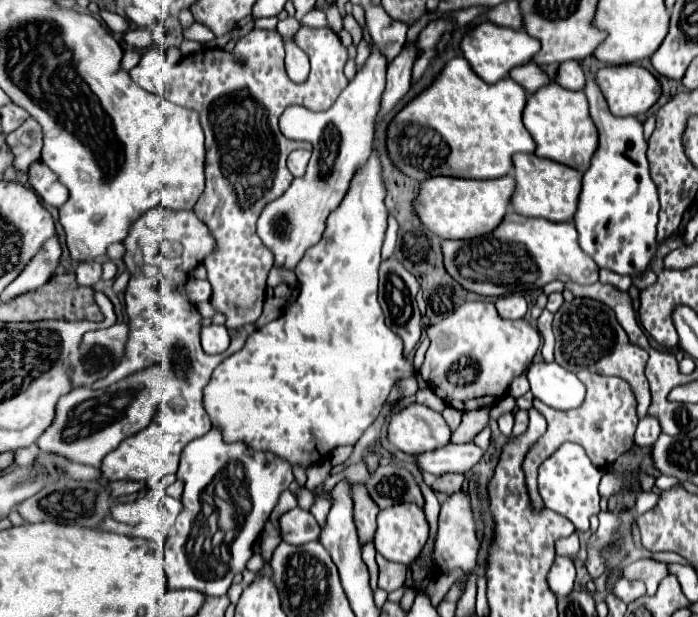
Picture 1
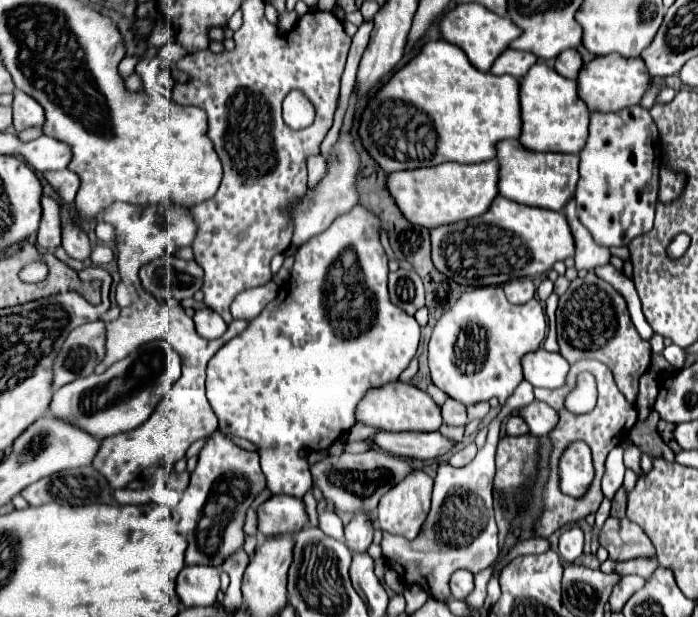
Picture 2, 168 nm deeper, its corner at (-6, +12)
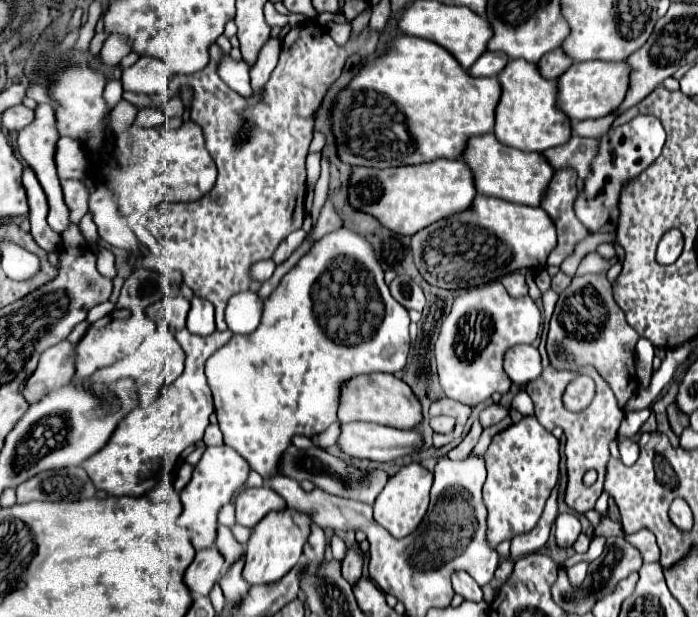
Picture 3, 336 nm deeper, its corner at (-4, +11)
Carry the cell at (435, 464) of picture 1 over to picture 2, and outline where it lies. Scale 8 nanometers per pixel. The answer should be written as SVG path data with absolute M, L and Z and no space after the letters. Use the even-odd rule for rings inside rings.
M376 432L370 442L392 456L432 460L446 454L452 448L452 440L440 436L440 432Z

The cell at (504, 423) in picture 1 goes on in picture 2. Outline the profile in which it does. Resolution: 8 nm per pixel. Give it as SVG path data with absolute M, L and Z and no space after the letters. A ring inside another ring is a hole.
M502 286L464 292L458 302L443 313L432 332L428 352L432 382L466 406L494 396L504 404L522 382L522 356L540 348L544 336L546 314L538 298L526 304L510 304Z

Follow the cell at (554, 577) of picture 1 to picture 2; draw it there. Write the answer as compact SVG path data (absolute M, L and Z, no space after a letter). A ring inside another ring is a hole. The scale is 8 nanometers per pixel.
M572 526L572 528L564 530L558 540L558 552L560 552L562 560L568 564L572 564L574 560L578 560L582 556L582 546L584 546L584 534L582 534L580 526Z

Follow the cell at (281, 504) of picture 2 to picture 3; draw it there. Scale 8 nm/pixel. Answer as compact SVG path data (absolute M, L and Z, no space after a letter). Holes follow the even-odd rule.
M260 487L260 489L244 489L238 493L238 499L234 499L236 505L236 521L244 527L256 527L268 513L272 511L284 511L286 501L278 497L274 489Z

